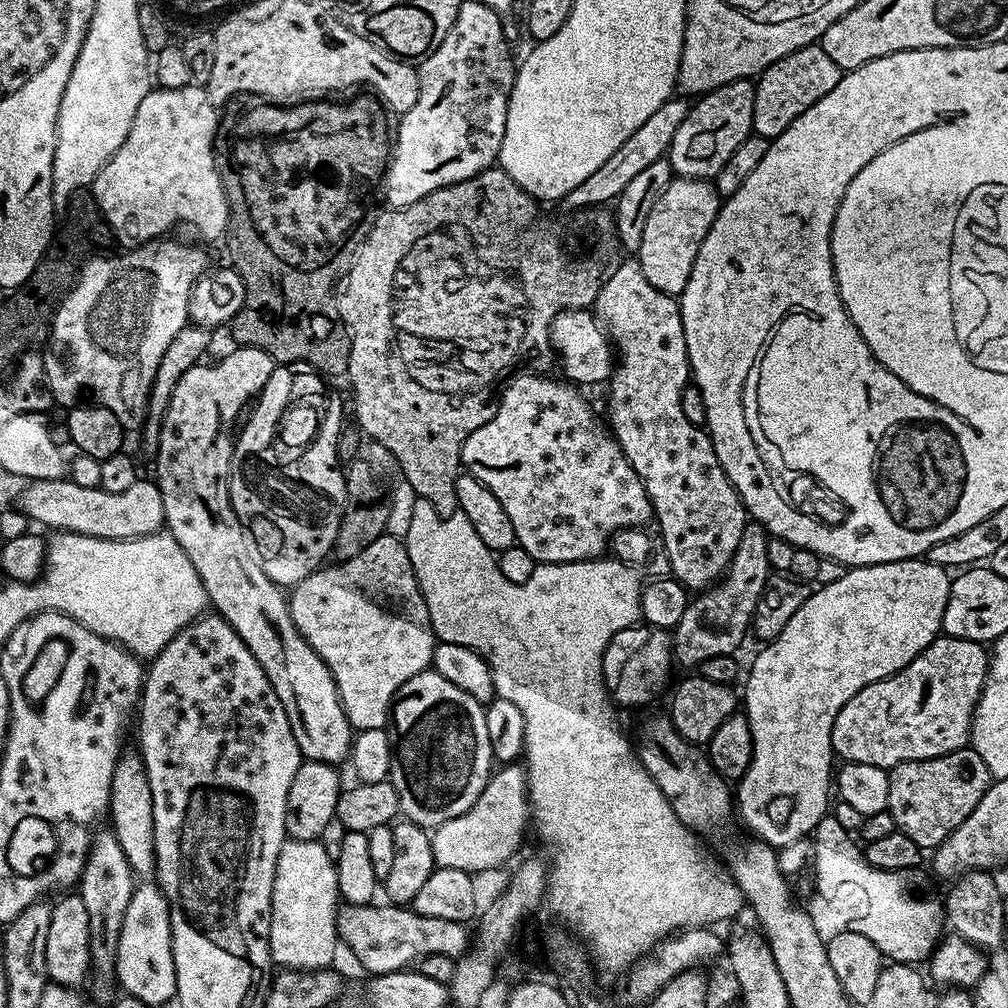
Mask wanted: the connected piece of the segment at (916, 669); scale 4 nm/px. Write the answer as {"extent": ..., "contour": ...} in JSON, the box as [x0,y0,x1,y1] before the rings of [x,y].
{"extent":[832,634,989,770],"contour":[[[943,634],[937,636],[935,642],[926,646],[926,650],[901,672],[858,690],[858,694],[854,694],[854,698],[838,710],[838,718],[834,718],[832,727],[833,753],[849,764],[866,762],[866,766],[891,770],[902,762],[938,758],[965,747],[972,734],[972,715],[976,713],[976,703],[984,689],[984,679],[988,676],[989,655],[985,645],[973,640]]]}

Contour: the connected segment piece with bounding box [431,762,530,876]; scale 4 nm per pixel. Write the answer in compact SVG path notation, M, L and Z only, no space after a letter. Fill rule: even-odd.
M517 763L499 767L466 814L444 822L431 833L431 850L437 867L462 870L469 875L500 867L519 848L526 822L530 820L528 785L525 769Z

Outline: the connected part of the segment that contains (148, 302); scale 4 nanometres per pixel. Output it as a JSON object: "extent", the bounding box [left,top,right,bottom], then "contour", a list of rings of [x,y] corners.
{"extent":[46,238,209,430],"contour":[[[164,238],[159,242],[149,242],[133,247],[131,250],[125,251],[128,252],[125,256],[93,255],[91,258],[85,260],[75,284],[72,285],[70,291],[64,296],[64,299],[57,304],[56,311],[52,314],[51,339],[53,341],[56,339],[72,355],[68,360],[68,364],[64,360],[51,359],[46,364],[46,383],[48,389],[52,392],[53,401],[57,405],[65,404],[65,409],[68,410],[77,406],[88,406],[91,404],[105,408],[116,415],[118,422],[125,430],[132,430],[132,428],[136,427],[136,429],[139,429],[145,423],[148,395],[152,389],[154,374],[158,370],[158,362],[162,362],[162,354],[166,354],[166,346],[170,346],[170,342],[174,342],[174,334],[178,334],[178,330],[182,330],[185,324],[189,323],[188,303],[190,302],[192,287],[196,285],[197,280],[204,275],[206,269],[209,267],[208,260],[204,257],[202,249],[187,248],[184,244],[175,244],[174,241],[168,239]]]}

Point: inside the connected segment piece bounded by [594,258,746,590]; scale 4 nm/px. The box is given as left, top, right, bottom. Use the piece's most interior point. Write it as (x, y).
(700, 515)

